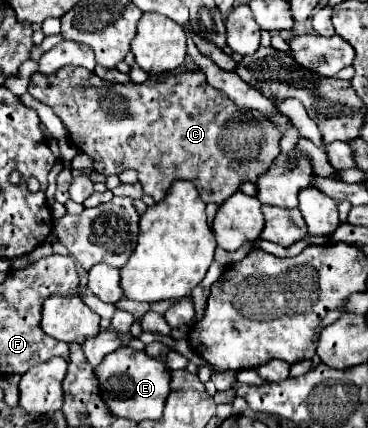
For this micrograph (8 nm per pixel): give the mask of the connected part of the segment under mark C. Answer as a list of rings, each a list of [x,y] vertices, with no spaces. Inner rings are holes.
[[[69,65],[51,75],[39,71],[33,73],[29,93],[37,101],[49,105],[61,117],[73,145],[93,157],[95,169],[99,173],[119,175],[125,169],[135,169],[139,173],[143,191],[155,201],[163,201],[175,181],[187,179],[197,187],[203,203],[223,203],[239,189],[243,181],[255,183],[255,179],[267,171],[267,167],[279,155],[281,133],[261,113],[239,109],[225,93],[205,83],[205,75],[197,69],[165,79],[155,79],[155,83],[147,81],[141,85],[119,85],[107,83],[83,67]],[[109,101],[121,101],[123,109],[109,109]],[[251,133],[257,139],[253,145],[259,145],[259,153],[243,153],[245,147],[251,147]]]

